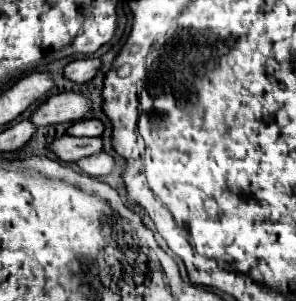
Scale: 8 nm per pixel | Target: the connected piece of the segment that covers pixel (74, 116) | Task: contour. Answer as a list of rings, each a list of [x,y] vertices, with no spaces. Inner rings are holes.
[[[58,93],[48,97],[32,115],[32,123],[56,125],[56,123],[76,123],[88,117],[92,111],[92,101],[82,93]]]

